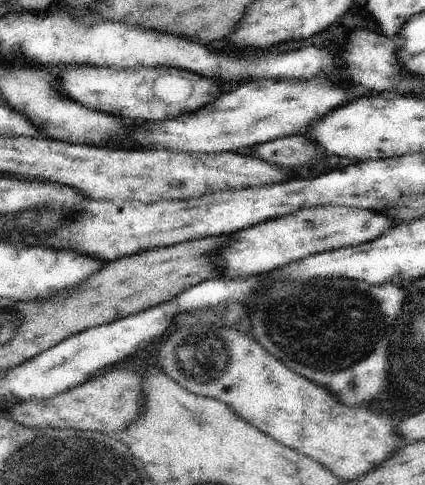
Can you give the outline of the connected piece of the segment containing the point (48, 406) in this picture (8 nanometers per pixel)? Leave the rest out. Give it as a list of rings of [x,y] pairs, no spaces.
[[[110,370],[108,374],[92,376],[52,398],[18,401],[9,408],[6,415],[25,427],[74,430],[82,428],[114,435],[126,428],[140,414],[140,406],[143,403],[141,382],[141,374],[136,371]]]

